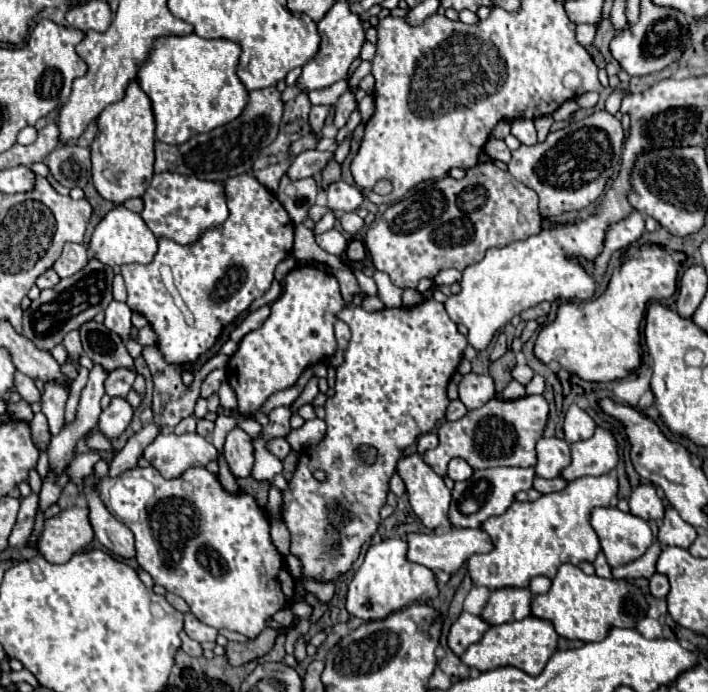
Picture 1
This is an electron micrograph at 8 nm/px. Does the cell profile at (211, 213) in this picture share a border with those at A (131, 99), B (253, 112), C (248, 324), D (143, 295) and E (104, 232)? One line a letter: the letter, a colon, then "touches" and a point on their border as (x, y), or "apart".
A: touches (148, 185)
B: touches (188, 174)
C: apart
D: touches (206, 229)
E: touches (148, 226)

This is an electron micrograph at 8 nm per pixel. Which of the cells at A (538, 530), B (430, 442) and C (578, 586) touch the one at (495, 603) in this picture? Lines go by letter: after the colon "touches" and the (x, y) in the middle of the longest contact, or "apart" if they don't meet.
A: touches (510, 586)
B: apart
C: touches (530, 605)

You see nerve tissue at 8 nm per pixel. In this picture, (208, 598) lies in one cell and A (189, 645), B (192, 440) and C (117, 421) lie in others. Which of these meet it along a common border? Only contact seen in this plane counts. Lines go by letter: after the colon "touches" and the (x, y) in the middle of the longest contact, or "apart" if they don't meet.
A: apart
B: touches (177, 476)
C: apart

